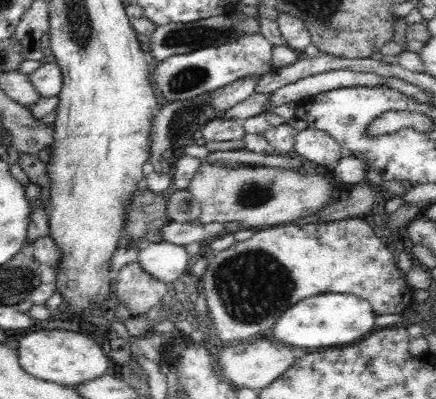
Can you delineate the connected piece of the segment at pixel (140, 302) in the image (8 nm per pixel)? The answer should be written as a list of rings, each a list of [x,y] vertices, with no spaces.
[[[137,261],[123,266],[114,278],[114,295],[130,309],[132,317],[145,318],[145,314],[160,306],[169,295],[170,286],[152,278]]]

